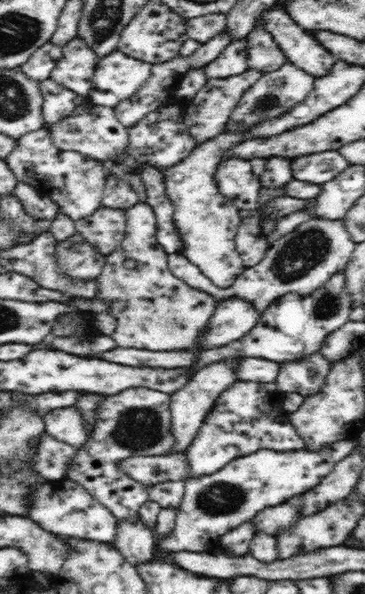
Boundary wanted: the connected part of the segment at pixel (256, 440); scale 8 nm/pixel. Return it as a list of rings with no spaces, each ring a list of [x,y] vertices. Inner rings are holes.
[[[236,381],[216,400],[203,425],[198,429],[186,450],[188,475],[199,478],[221,470],[237,457],[256,450],[271,449],[279,452],[306,449],[303,439],[289,421],[290,414],[283,409],[281,396],[275,383]]]

